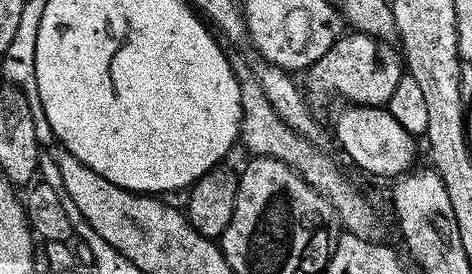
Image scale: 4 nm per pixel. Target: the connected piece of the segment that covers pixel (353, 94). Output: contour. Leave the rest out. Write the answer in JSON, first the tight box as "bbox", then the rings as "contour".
{"bbox":[306,32,405,107],"contour":[[[347,32],[336,40],[306,71],[307,82],[319,94],[340,94],[343,100],[356,106],[386,107],[389,96],[393,96],[393,88],[405,76],[405,66],[400,55],[391,50],[383,54],[383,62],[379,59],[380,43],[370,34]]]}

